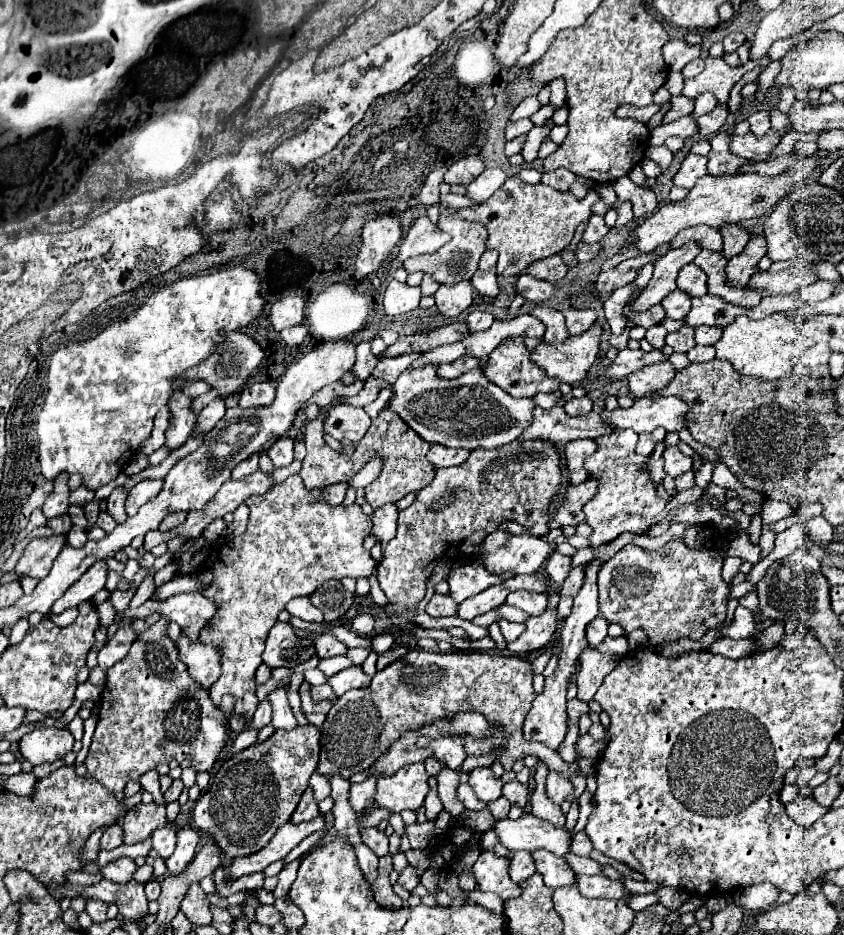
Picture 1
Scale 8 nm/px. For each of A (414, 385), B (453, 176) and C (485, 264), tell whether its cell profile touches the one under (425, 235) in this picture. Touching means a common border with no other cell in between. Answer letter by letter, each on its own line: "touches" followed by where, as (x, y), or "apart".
A: apart
B: apart
C: apart

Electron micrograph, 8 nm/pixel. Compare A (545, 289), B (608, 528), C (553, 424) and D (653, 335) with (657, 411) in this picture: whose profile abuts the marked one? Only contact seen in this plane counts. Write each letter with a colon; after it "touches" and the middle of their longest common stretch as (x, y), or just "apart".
A: apart
B: touches (627, 428)
C: touches (603, 422)
D: apart

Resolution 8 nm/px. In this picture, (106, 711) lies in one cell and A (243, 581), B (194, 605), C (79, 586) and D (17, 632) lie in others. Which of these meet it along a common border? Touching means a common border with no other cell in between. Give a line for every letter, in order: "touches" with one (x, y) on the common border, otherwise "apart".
A: touches (210, 697)
B: touches (138, 617)
C: apart
D: apart

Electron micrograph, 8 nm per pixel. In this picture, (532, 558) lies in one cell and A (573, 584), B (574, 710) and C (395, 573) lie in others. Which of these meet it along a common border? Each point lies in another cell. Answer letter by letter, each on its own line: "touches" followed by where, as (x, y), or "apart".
A: apart
B: apart
C: touches (482, 541)

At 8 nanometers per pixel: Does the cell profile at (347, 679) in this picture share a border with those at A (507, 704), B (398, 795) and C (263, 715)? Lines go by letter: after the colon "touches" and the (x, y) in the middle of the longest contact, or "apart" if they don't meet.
A: touches (356, 687)
B: apart
C: apart

